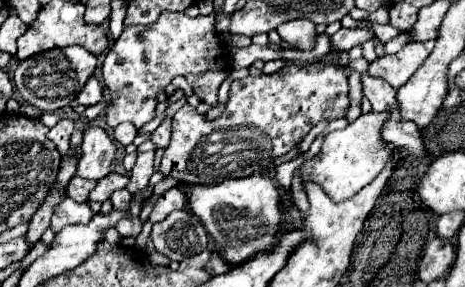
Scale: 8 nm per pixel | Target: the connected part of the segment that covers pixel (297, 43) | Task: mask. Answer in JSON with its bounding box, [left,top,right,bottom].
[276,19,316,49]

